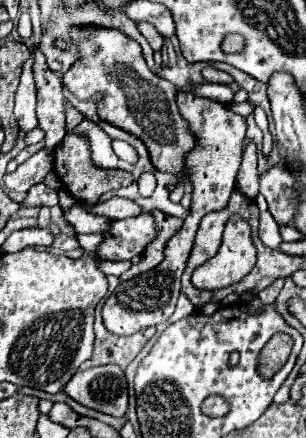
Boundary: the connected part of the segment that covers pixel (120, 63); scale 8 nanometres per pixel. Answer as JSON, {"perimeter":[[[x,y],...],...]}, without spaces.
{"perimeter":[[[92,26],[72,28],[70,38],[80,46],[82,60],[76,62],[62,76],[64,88],[68,88],[80,100],[86,100],[96,92],[104,92],[106,98],[98,104],[100,120],[134,134],[146,144],[152,166],[162,172],[172,172],[178,178],[178,184],[172,190],[170,200],[179,203],[184,196],[182,180],[188,178],[186,156],[194,150],[196,138],[192,136],[188,122],[178,112],[178,88],[172,82],[150,72],[142,58],[140,46],[134,40],[126,38],[120,30]]]}

